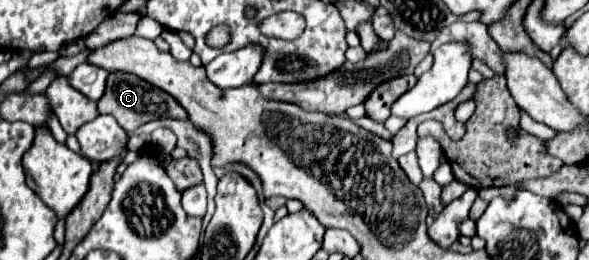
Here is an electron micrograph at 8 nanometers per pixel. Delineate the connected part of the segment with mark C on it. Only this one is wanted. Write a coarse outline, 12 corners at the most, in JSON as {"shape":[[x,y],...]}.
{"shape":[[108,73],[98,101],[126,133],[148,121],[186,119],[166,91],[138,75]]}

